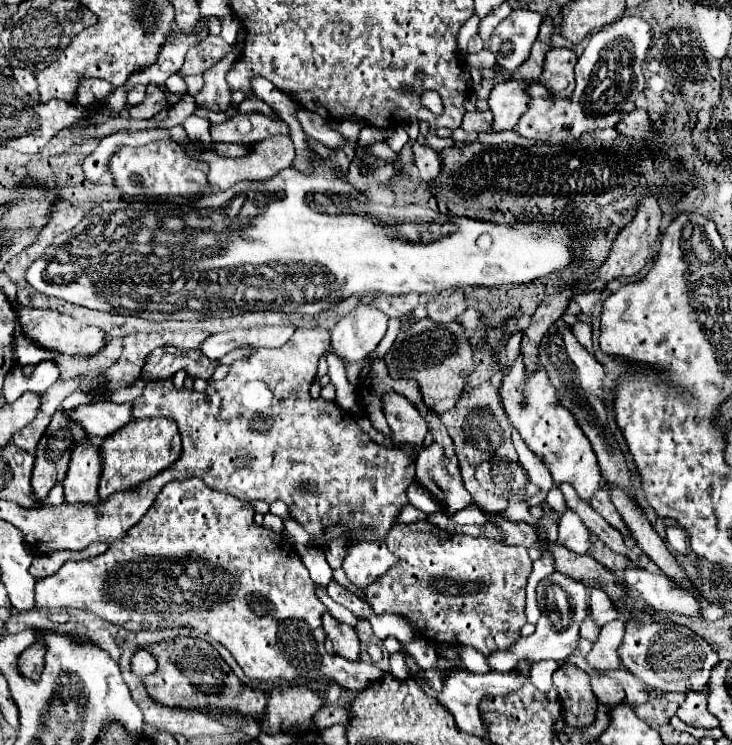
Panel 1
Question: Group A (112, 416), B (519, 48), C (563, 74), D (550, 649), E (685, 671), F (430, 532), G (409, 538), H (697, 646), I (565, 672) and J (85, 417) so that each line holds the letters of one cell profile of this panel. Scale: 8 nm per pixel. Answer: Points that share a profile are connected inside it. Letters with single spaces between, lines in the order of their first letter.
A J
B
C
D
E H
F G
I

